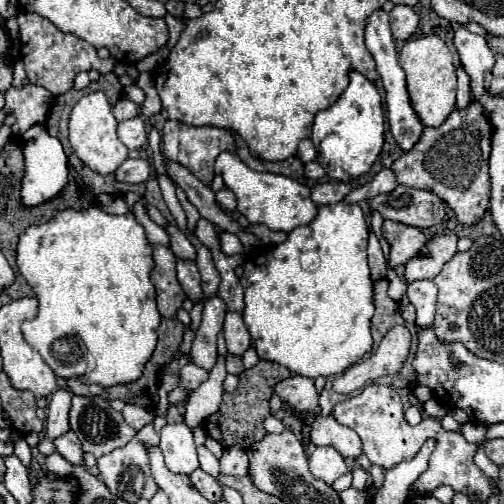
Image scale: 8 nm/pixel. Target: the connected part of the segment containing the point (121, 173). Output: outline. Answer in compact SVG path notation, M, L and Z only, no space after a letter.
M124 160L122 166L116 170L116 178L122 180L122 182L130 182L130 184L140 184L140 182L146 182L150 178L150 164L148 160Z

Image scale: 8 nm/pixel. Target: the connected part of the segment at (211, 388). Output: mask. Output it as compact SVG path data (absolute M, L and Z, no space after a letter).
M224 356L218 358L216 366L210 370L210 378L200 384L194 394L190 394L188 400L188 408L186 408L186 424L188 428L196 428L202 426L204 420L214 414L220 408L220 400L222 400L222 382L226 378L226 368L224 368Z

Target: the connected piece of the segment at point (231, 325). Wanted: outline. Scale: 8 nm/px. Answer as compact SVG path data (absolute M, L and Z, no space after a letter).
M228 312L224 320L224 338L226 348L234 356L242 356L250 348L250 332L242 320L242 314Z

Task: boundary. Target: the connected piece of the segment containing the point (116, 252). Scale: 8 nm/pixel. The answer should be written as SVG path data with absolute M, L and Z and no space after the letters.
M98 206L80 212L62 210L50 222L30 226L20 236L16 264L26 282L34 288L40 304L38 316L22 324L22 334L56 376L100 384L102 388L128 384L142 376L158 342L156 330L160 326L160 312L150 280L154 268L152 246L132 212L114 216L102 212Z

